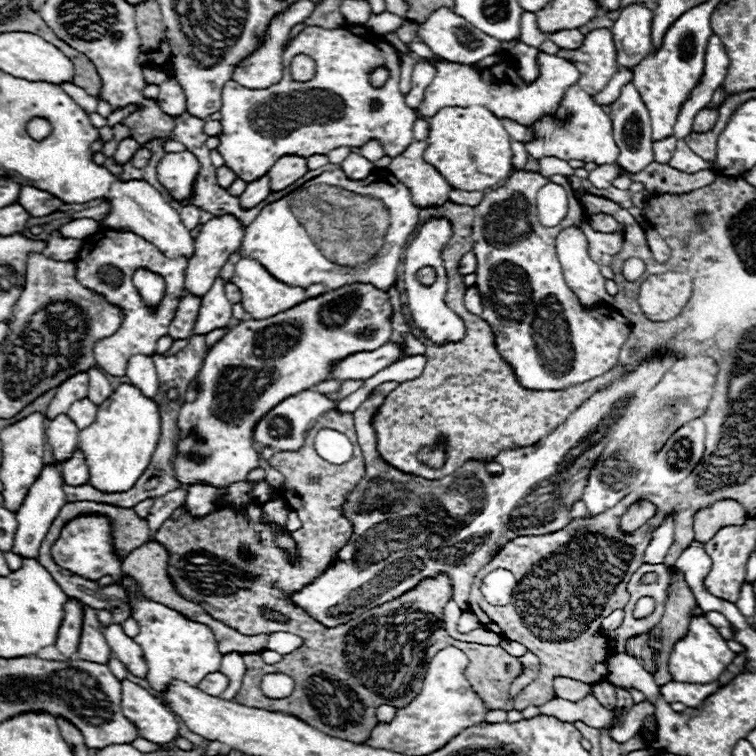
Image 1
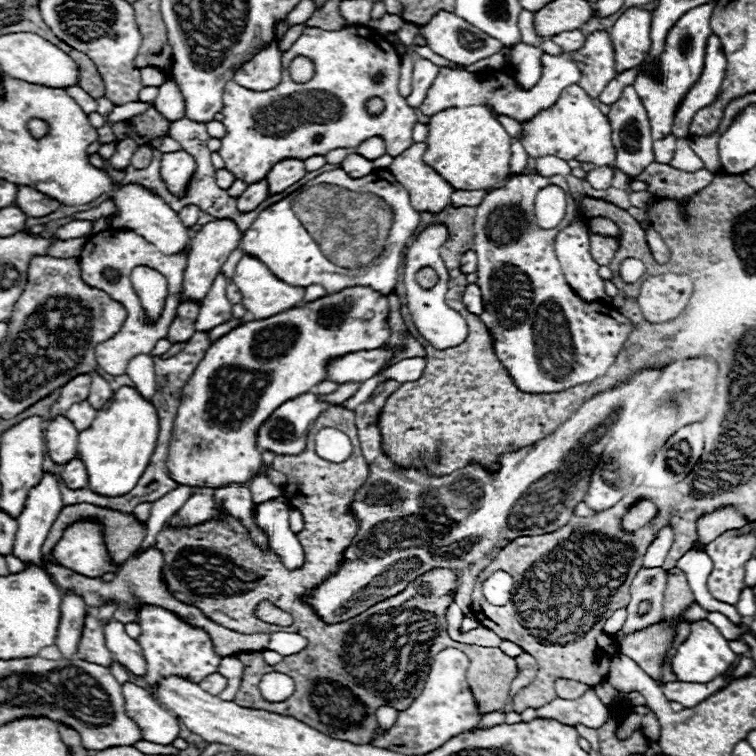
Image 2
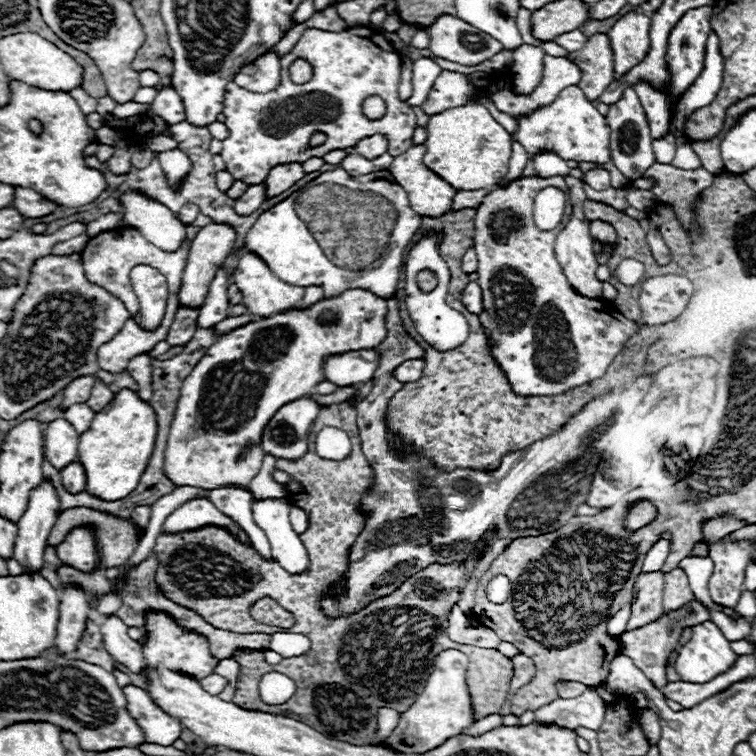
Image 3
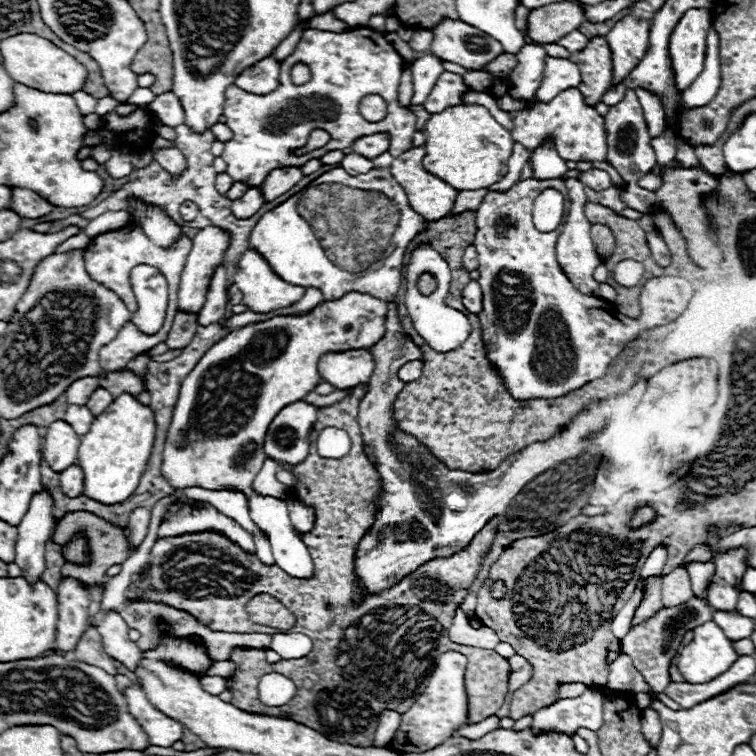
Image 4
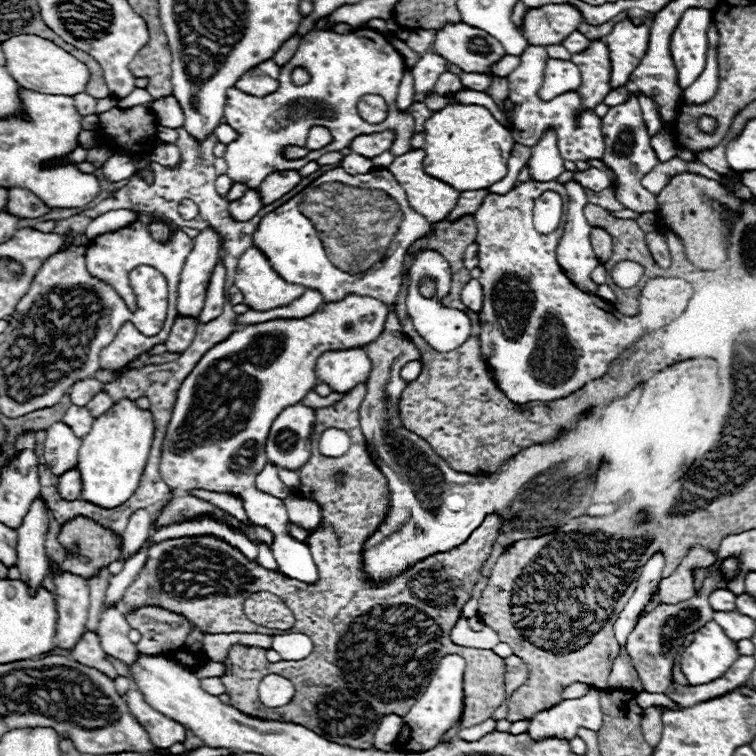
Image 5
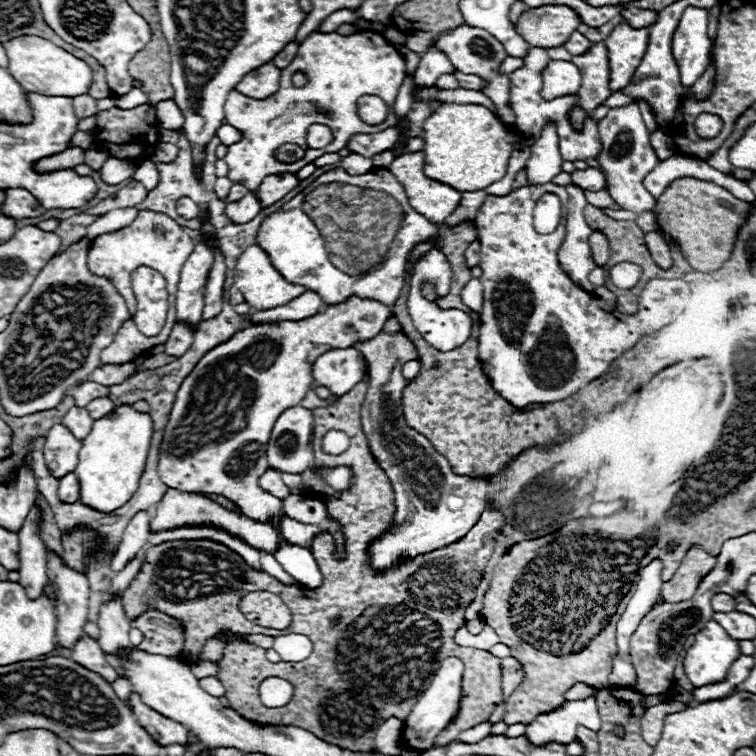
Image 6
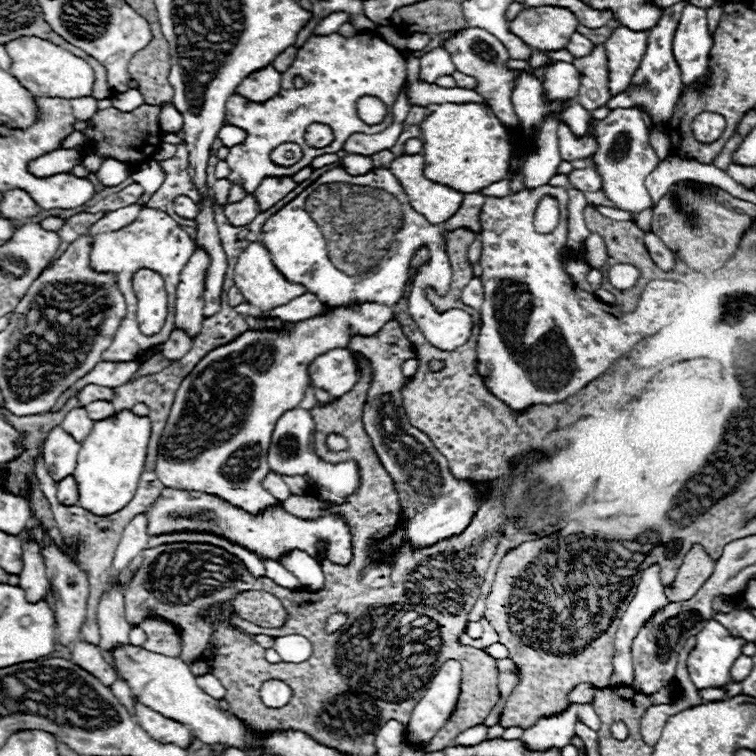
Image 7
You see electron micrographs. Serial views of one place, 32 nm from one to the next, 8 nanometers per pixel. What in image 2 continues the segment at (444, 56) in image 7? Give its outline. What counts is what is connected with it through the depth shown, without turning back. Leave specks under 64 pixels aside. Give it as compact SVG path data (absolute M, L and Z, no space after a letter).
M422 58L422 60L418 60L418 62L414 64L412 92L410 92L410 96L406 98L408 106L418 108L418 106L424 102L424 98L426 98L426 90L428 90L430 84L434 82L436 74L438 74L438 66L432 64L432 62L426 60L426 58Z

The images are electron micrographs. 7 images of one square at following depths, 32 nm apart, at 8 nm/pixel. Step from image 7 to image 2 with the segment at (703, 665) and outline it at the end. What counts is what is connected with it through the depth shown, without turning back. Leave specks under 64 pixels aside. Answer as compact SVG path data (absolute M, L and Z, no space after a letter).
M698 620L698 622L692 622L690 636L678 646L676 654L672 656L672 672L676 674L676 680L706 684L718 678L720 674L724 674L734 660L736 660L736 654L730 650L728 640L718 632L718 628L712 626L708 620Z

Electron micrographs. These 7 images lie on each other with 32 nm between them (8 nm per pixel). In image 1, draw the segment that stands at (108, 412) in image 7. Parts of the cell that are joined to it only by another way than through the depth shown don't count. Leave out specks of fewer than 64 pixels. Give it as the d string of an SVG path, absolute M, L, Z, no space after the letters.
M92 366L88 370L88 376L90 376L90 382L88 382L88 398L94 404L102 404L112 394L112 386L110 386L108 378L102 374L102 370L96 368L96 366Z

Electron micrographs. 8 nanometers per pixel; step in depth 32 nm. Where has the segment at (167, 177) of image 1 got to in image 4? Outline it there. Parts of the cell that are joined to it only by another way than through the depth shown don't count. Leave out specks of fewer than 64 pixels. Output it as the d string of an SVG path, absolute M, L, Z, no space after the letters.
M166 148L166 150L156 150L154 160L162 164L164 170L168 170L172 176L178 176L186 170L186 158L178 148Z

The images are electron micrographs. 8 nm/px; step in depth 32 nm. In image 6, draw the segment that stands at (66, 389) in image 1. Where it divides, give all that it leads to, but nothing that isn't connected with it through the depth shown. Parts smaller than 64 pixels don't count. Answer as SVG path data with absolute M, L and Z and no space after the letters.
M82 382L82 384L76 384L74 386L74 392L72 392L72 398L76 402L76 406L86 406L90 400L94 400L96 396L106 396L108 390L106 386L102 384L96 384L96 382Z

